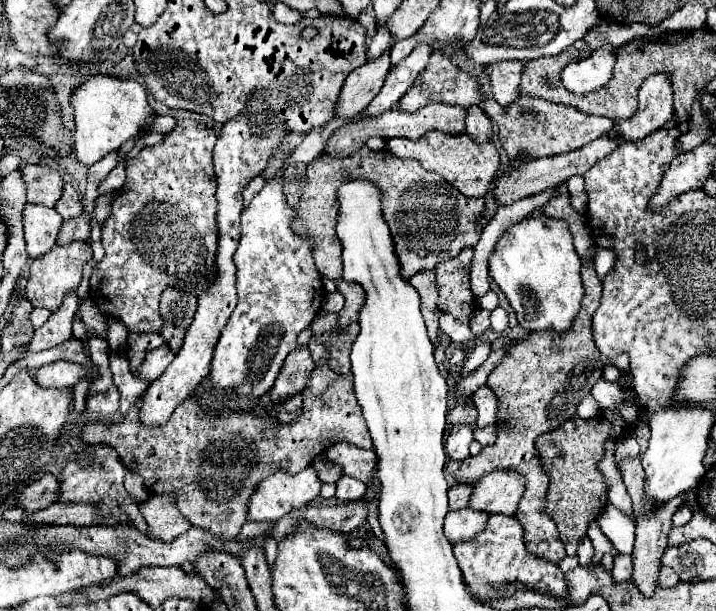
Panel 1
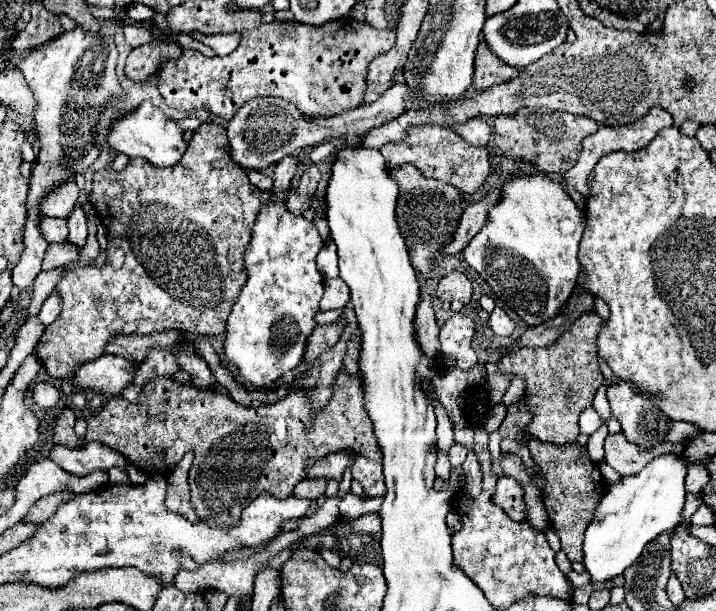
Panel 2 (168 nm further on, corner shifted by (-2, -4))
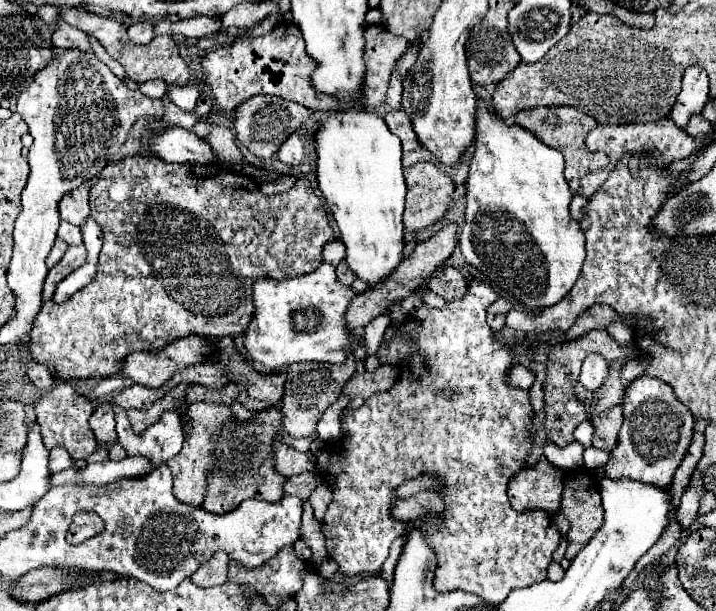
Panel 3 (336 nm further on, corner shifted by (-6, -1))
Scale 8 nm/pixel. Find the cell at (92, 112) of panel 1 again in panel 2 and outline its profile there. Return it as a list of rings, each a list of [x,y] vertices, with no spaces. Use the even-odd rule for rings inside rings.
[[[144,101],[134,113],[130,113],[114,123],[114,127],[108,135],[108,145],[114,151],[124,153],[128,157],[142,157],[156,167],[172,167],[182,159],[182,155],[188,147],[188,141],[184,139],[184,129],[174,119],[166,117],[150,101]]]

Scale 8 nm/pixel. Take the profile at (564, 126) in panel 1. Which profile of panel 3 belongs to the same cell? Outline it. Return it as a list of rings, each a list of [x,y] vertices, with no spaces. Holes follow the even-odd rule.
[[[538,106],[538,108],[530,108],[530,110],[522,110],[514,116],[514,124],[516,126],[524,126],[524,130],[536,134],[544,144],[548,144],[550,148],[556,148],[562,152],[564,160],[566,160],[566,180],[572,180],[572,178],[584,178],[584,174],[590,174],[592,170],[600,170],[604,166],[608,166],[608,156],[606,154],[596,154],[596,152],[590,152],[584,144],[584,138],[586,134],[598,126],[598,122],[576,110],[576,108],[570,108],[570,106]]]

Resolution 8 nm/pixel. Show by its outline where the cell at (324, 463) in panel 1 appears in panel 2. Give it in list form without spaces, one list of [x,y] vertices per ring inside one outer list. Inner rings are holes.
[[[302,479],[294,487],[294,495],[302,497],[302,499],[316,501],[318,497],[324,495],[324,489],[326,489],[326,479]]]

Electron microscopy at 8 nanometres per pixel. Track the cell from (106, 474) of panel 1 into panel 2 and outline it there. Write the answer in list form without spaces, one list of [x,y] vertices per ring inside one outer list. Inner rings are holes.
[[[54,493],[54,495],[48,495],[48,497],[36,501],[30,507],[30,511],[26,513],[26,517],[22,519],[22,523],[42,523],[42,521],[50,519],[54,515],[56,507],[60,503],[64,503],[66,499],[72,499],[72,497],[74,497],[72,493]]]

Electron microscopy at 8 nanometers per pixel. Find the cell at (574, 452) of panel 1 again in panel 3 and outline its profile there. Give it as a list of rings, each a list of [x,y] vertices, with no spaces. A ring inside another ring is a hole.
[[[566,474],[560,512],[570,522],[570,530],[566,534],[566,540],[568,540],[566,558],[572,560],[584,548],[584,544],[592,538],[596,528],[600,528],[602,524],[604,510],[600,504],[596,480],[588,474],[578,474],[574,478]]]

